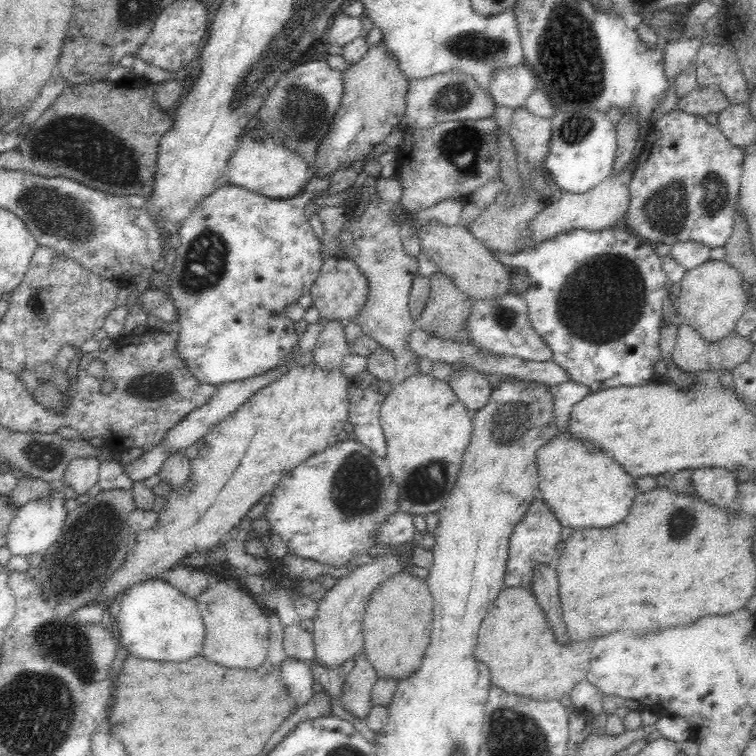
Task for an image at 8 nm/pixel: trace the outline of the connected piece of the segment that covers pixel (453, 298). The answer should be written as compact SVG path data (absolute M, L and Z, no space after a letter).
M439 272L430 276L429 281L431 284L429 299L417 322L418 328L434 337L454 339L458 331L464 328L464 324L470 316L472 299L465 295L450 280L450 277L442 276Z

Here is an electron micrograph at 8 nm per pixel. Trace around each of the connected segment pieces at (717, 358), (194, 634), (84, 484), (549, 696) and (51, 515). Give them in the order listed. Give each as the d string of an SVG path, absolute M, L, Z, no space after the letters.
M687 322L679 326L677 330L678 334L671 352L671 360L676 368L684 373L692 373L697 376L700 371L715 371L720 376L720 373L726 371L732 374L734 368L746 363L753 351L754 344L750 338L740 337L736 332L730 333L725 339L718 342L708 343Z
M148 579L134 584L122 598L117 622L122 635L122 646L126 646L129 654L144 660L184 662L202 654L202 646L206 644L206 628L198 604L163 580Z
M78 457L67 466L62 482L65 482L77 496L89 494L90 488L98 484L101 461L96 457Z
M503 588L483 621L478 634L478 645L473 654L474 659L486 664L490 669L490 684L502 688L506 694L521 698L536 698L536 700L560 701L563 697L570 696L572 688L586 678L595 640L573 642L570 646L557 644L553 631L548 625L548 619L539 608L532 589Z
M52 486L52 494L47 497L31 500L28 504L17 508L15 517L12 519L7 532L6 544L9 552L12 556L30 556L31 554L38 554L38 552L44 552L50 544L54 544L58 538L60 538L62 526L66 518L67 512L64 507L64 498L60 497L58 493L54 491Z

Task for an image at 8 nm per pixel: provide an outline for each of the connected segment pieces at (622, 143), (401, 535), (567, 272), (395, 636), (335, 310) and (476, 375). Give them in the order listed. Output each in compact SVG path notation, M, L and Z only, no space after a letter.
M624 114L616 129L617 152L615 153L612 175L618 174L626 165L633 162L634 148L638 138L639 125L635 116Z
M396 511L382 523L375 534L375 541L380 544L401 546L414 538L414 514Z
M614 226L614 228L606 228L606 230L600 230L598 232L588 232L582 229L566 232L563 235L556 235L550 240L546 240L545 243L540 243L533 249L524 249L514 254L491 250L491 248L490 252L502 264L512 268L514 271L520 270L526 272L529 276L531 282L530 288L521 294L527 302L529 321L536 333L538 333L538 336L550 347L550 351L552 351L552 362L558 364L568 373L570 381L588 387L590 392L605 391L607 388L621 386L642 386L652 381L655 367L661 356L658 341L660 338L660 328L662 328L662 301L667 295L667 276L661 267L661 259L654 253L654 245L651 245L646 242L646 239L642 239L642 237L634 234L628 227L624 228L622 226L622 228L618 228L618 226Z
M403 571L382 582L369 599L363 615L364 655L376 676L397 681L411 677L422 664L430 646L433 624L433 597L425 580Z
M334 256L322 263L318 278L308 293L311 296L312 306L315 306L323 322L340 321L345 322L356 318L361 308L366 304L369 284L364 273L357 264L342 256Z
M470 369L453 370L446 379L458 401L471 412L480 410L490 398L493 387L486 375Z

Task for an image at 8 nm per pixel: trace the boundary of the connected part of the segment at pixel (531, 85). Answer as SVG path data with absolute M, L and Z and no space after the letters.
M526 64L496 71L491 86L494 103L513 111L526 109L526 100L541 87L536 74Z

